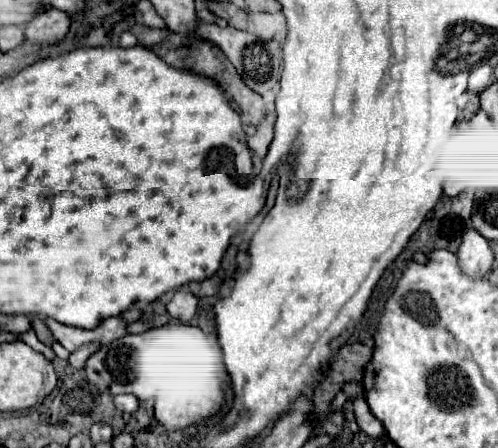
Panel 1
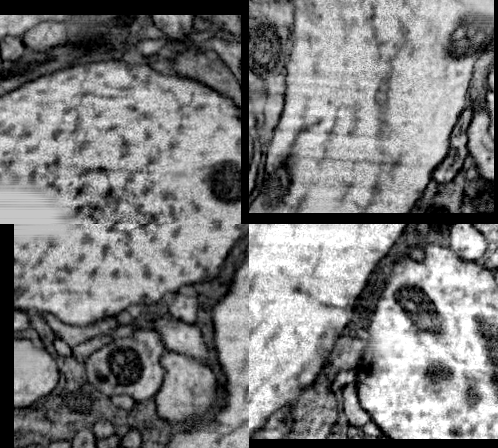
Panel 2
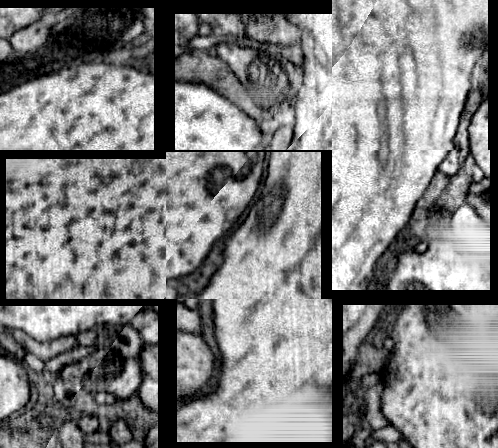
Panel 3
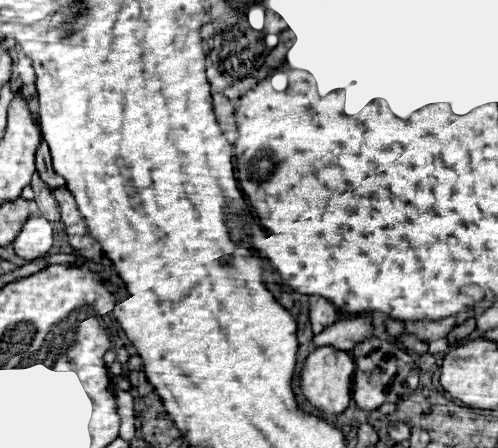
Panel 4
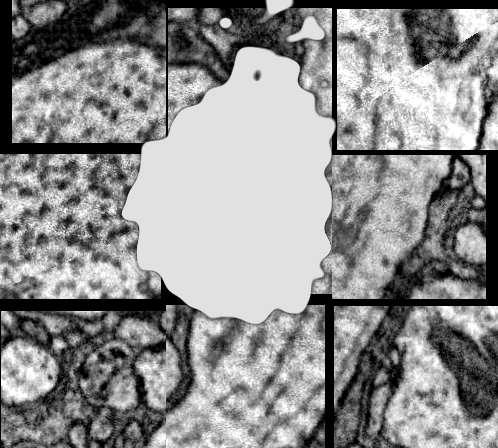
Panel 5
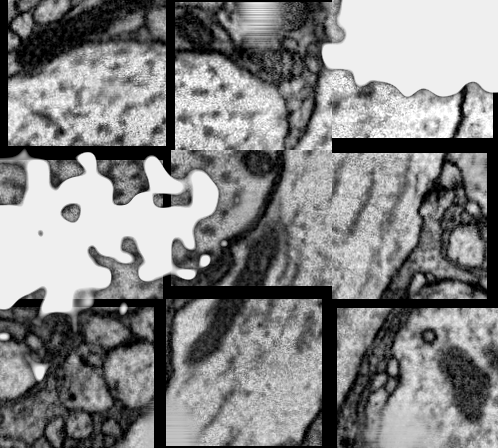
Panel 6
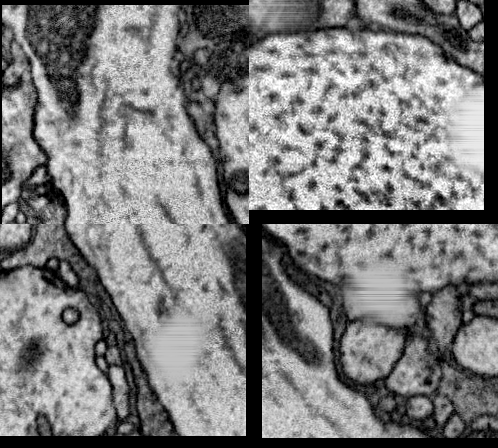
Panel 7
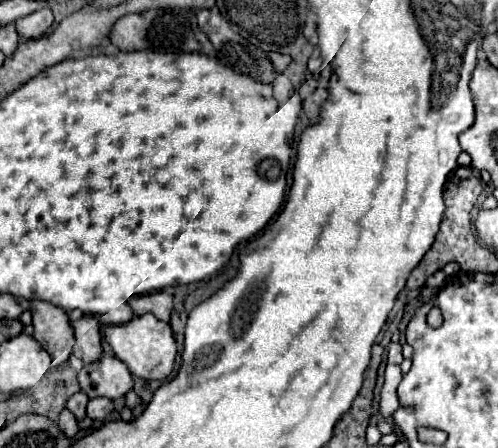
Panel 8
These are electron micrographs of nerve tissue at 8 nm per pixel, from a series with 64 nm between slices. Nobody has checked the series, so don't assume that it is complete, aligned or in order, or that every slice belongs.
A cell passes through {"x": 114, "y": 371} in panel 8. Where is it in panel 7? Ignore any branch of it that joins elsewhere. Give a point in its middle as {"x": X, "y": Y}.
{"x": 417, "y": 374}

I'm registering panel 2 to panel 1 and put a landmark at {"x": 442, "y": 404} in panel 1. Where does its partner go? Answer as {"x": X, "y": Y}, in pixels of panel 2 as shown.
{"x": 430, "y": 395}

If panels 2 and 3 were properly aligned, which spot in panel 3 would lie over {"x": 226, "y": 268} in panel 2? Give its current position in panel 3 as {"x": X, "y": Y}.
{"x": 209, "y": 260}

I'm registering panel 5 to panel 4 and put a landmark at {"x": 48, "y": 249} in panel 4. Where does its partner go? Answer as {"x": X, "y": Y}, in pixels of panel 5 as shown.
{"x": 456, "y": 256}

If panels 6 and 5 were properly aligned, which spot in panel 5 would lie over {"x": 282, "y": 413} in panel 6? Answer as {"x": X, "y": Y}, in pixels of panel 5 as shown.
{"x": 294, "y": 417}

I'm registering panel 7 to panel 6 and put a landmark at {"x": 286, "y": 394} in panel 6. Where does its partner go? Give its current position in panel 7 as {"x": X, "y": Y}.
{"x": 197, "y": 385}

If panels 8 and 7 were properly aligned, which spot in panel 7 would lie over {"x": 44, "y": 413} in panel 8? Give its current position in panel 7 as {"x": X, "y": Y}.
{"x": 476, "y": 412}

